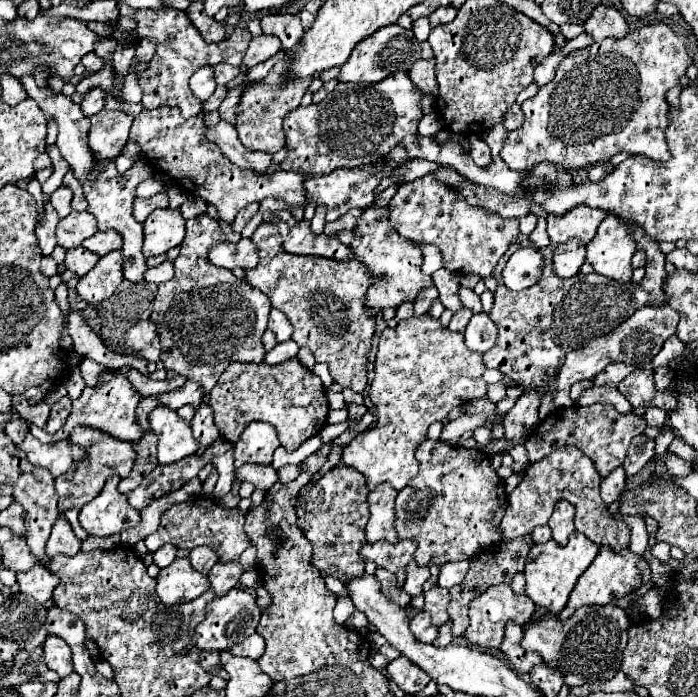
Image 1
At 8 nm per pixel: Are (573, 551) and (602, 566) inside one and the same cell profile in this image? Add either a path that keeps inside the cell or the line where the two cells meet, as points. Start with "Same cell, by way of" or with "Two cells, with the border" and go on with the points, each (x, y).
Two cells, with the border (565, 609), (566, 604), (569, 602), (570, 594), (573, 593), (574, 586), (577, 586), (581, 575), (589, 569), (590, 564), (597, 558), (601, 547)

